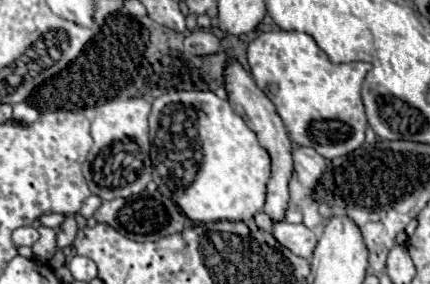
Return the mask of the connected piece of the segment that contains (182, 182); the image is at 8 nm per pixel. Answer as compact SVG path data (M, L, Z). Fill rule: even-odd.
M173 91L173 93L165 93L161 97L157 97L151 105L151 115L149 115L149 139L151 139L151 163L153 163L153 181L157 183L159 191L165 197L171 197L181 209L183 213L191 219L191 221L199 221L199 223L211 223L211 221L247 221L251 219L257 211L263 209L265 203L265 185L269 181L271 175L271 159L269 153L259 145L257 135L245 125L245 121L233 113L229 101L219 99L213 91Z

